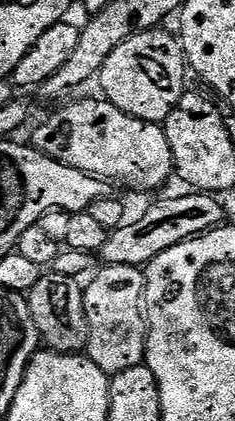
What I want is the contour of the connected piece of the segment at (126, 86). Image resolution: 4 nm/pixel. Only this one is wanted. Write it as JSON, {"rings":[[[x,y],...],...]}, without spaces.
{"rings":[[[163,30],[142,31],[117,45],[97,76],[97,83],[103,86],[102,94],[108,103],[117,105],[117,109],[133,117],[157,124],[162,124],[169,117],[185,93],[183,78],[189,75],[180,40],[172,32],[171,36]]]}

